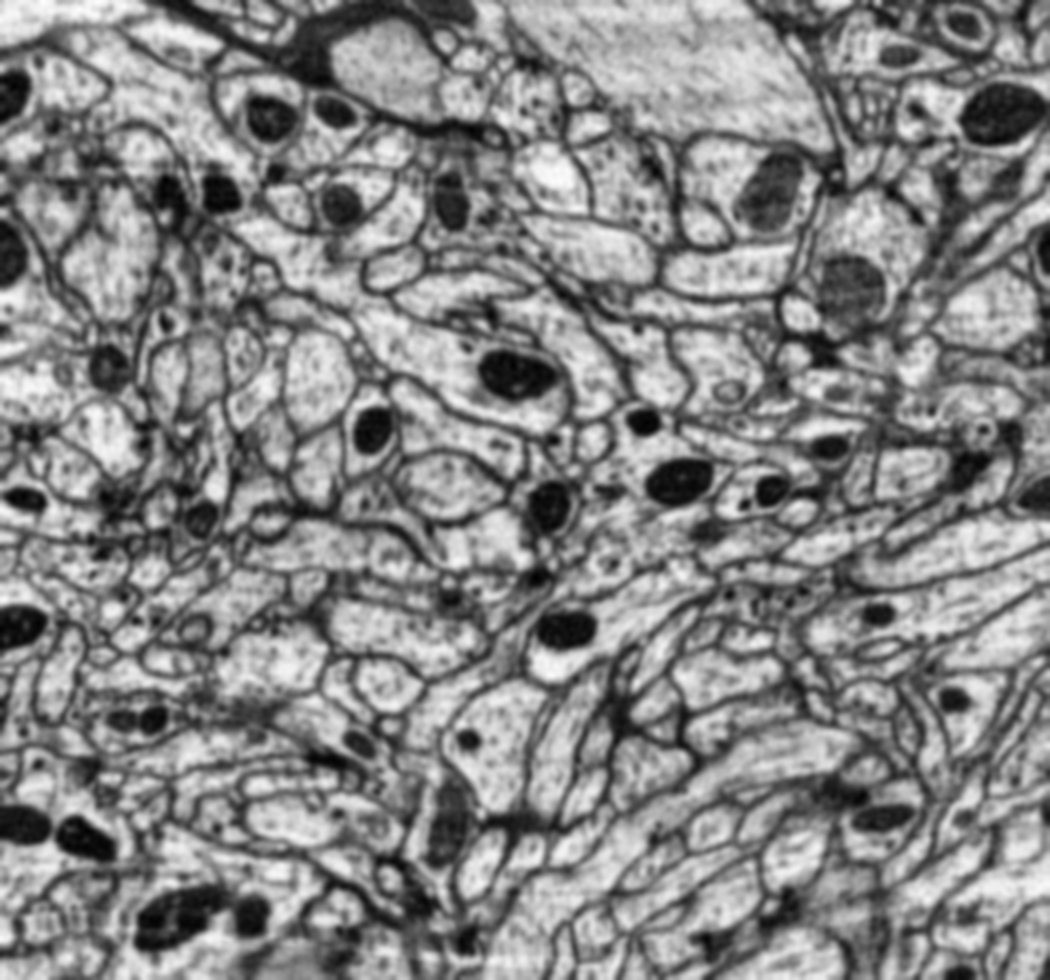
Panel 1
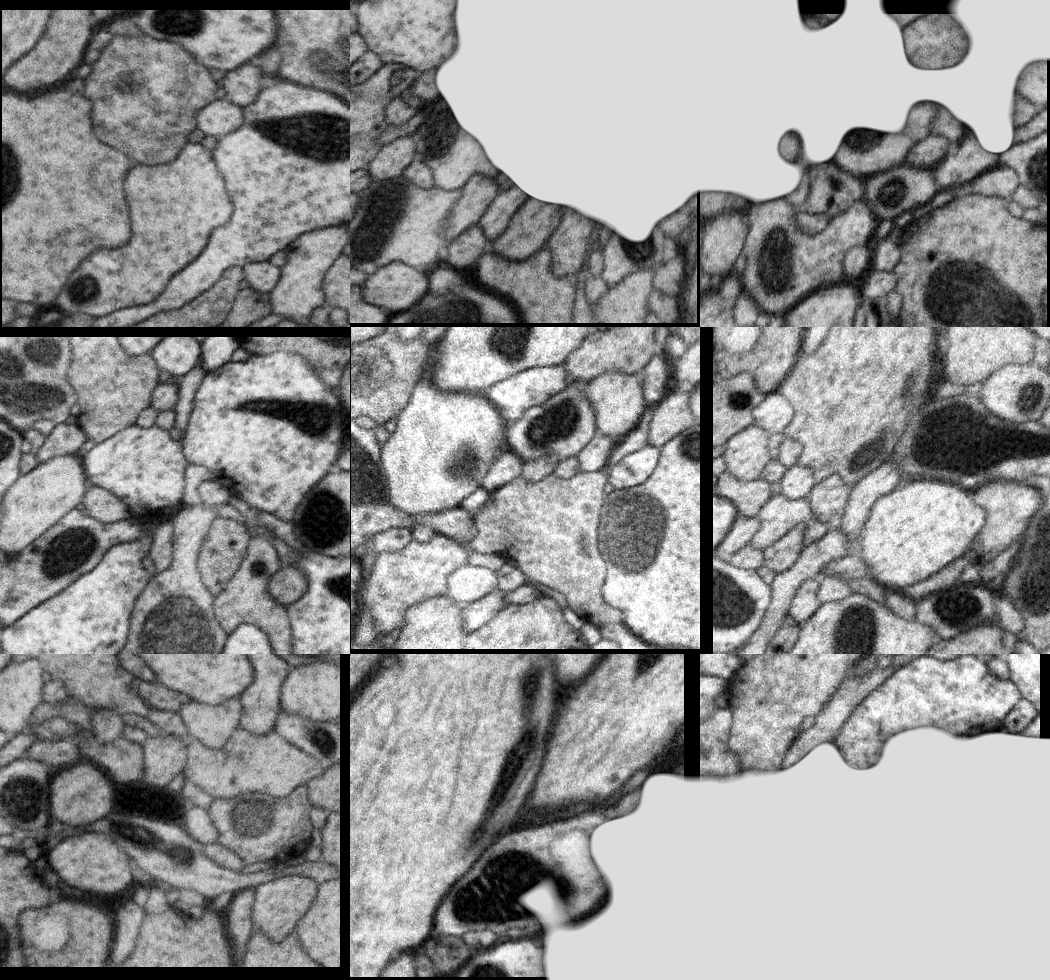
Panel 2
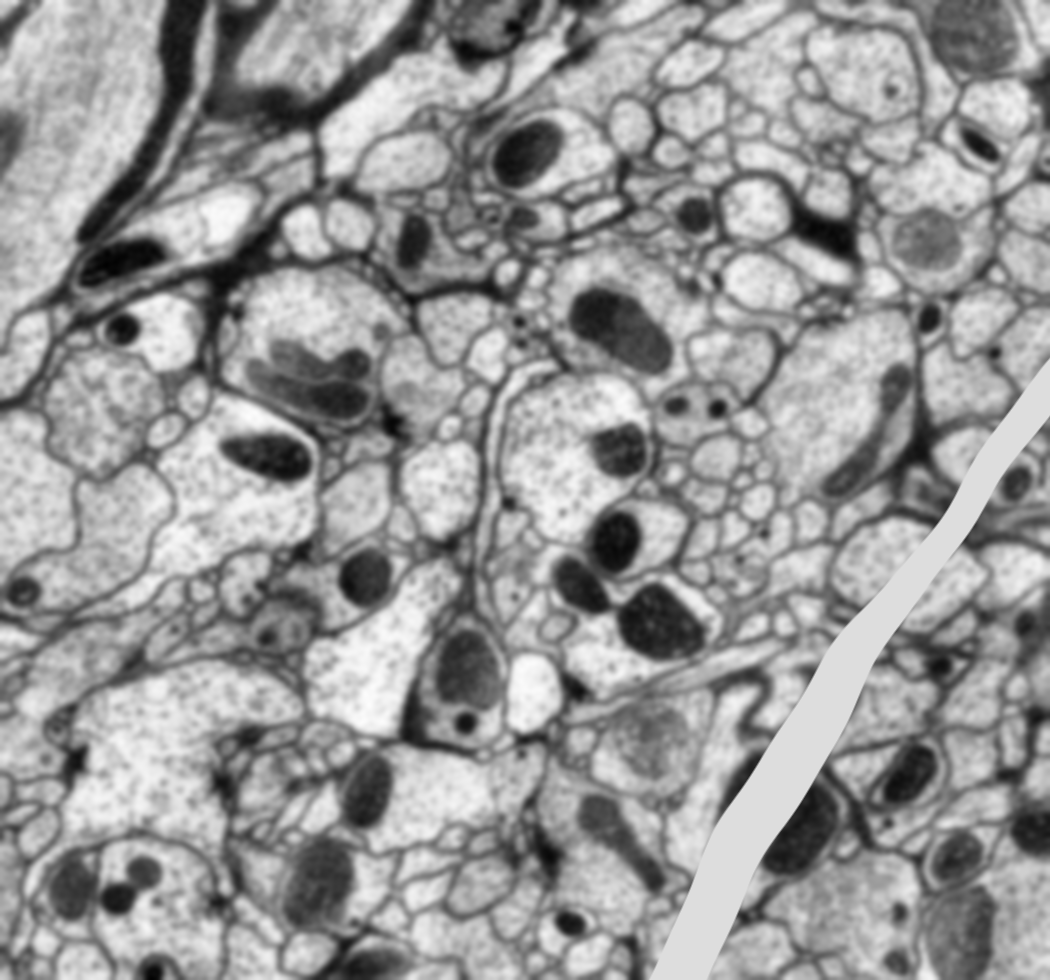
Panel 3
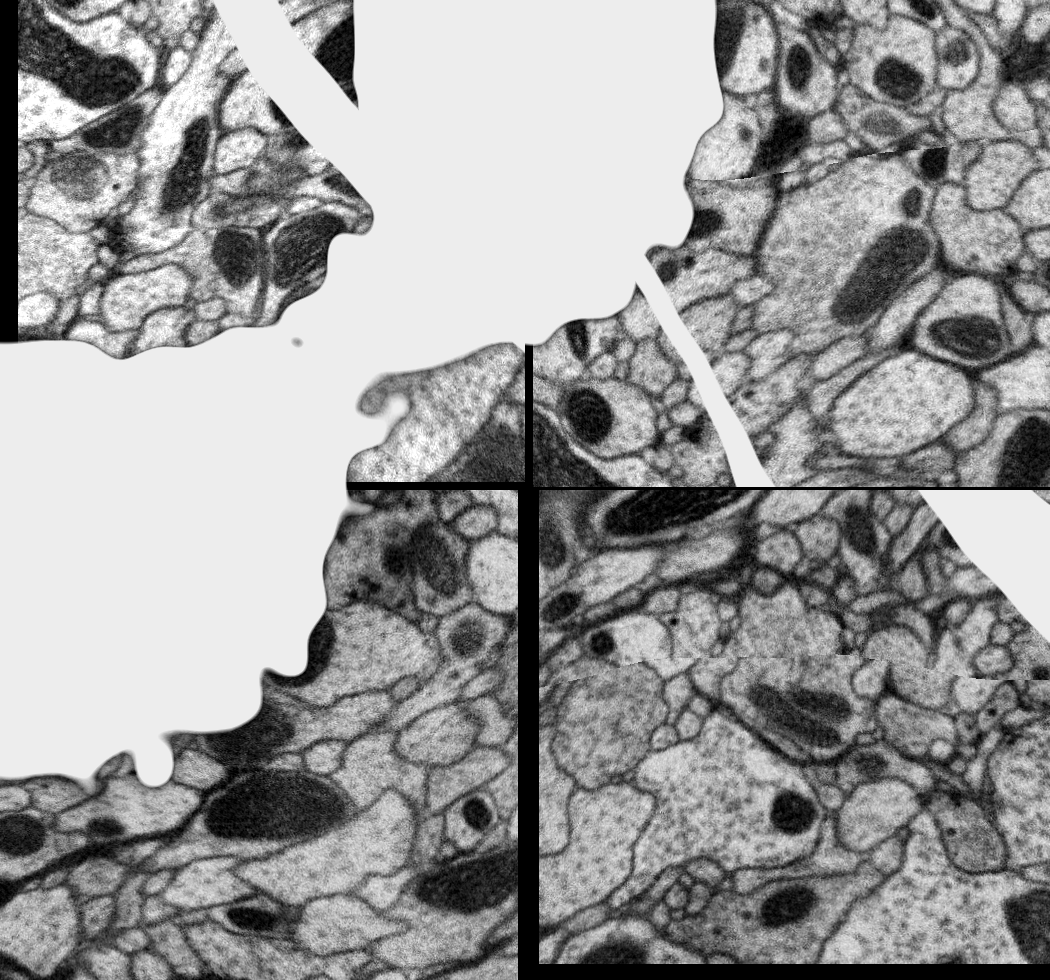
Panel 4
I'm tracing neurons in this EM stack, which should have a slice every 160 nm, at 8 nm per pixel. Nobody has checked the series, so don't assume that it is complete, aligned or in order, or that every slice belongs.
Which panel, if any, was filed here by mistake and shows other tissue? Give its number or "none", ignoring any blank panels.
1

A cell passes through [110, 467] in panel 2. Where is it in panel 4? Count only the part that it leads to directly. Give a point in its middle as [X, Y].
[934, 920]

